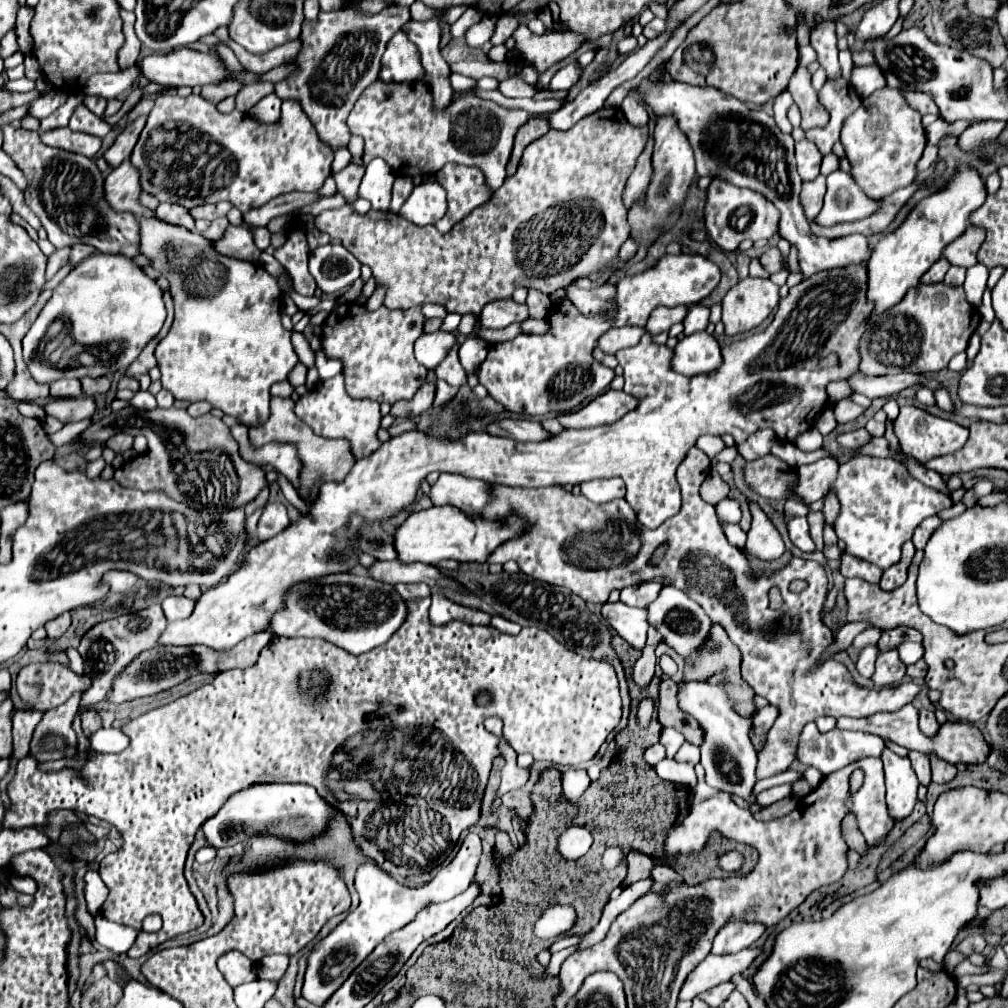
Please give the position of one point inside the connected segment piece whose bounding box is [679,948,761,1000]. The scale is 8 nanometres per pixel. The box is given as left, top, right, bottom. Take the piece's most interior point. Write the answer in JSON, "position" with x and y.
{"position":[713,970]}

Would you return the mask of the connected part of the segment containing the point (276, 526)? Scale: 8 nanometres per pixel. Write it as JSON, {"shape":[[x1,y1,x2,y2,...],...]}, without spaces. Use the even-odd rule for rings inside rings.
{"shape":[[267,502,263,508,263,514,259,518,259,524,257,524,257,538,259,538,259,542,269,540,275,534,279,534,281,530,285,530,287,526,289,526,287,508,281,502]]}

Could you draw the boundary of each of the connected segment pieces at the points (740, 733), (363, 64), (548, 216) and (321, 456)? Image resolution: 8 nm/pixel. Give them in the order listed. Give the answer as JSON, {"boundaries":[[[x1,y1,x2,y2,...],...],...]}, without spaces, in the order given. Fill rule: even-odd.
{"boundaries":[[[681,682,679,684,679,708,693,716,703,728,703,744,701,744,701,766,705,768,705,780,709,786,717,786,725,792,735,792,747,802,755,802,751,798,751,788,755,784,755,766,757,766,757,750,751,744,749,732,753,716,741,716,735,710,735,700,721,686,709,686,705,682]],[[347,4,347,8,341,8,339,12,321,12,315,22,305,20,301,30,303,48,293,60,299,64,299,72,275,84,275,94,281,100,299,98,319,138,331,146,333,152,337,152,341,146,347,146,351,138,347,116,353,110,353,104,357,102,359,94,377,80,387,42,409,18,407,6,393,4,383,8,379,14,363,16,355,12,351,4]],[[601,108,569,130,549,130,545,136,531,142,523,152,517,172,505,178,503,186,495,190,485,204,475,208,447,234,437,232,435,226,415,226,389,210,371,210,361,216,349,204,339,210,321,212,317,228,345,244,361,264,371,266,377,286,387,288,383,302,387,308,407,310,425,302,439,302,445,304,449,312,479,314,483,304,511,298,521,286,553,294,557,288,565,288,577,278,601,272,615,262,621,244,629,238,623,190,647,140,648,126,639,128,629,124,619,108],[517,254,523,254,523,270]],[[271,398,271,416,259,428,249,428,249,440,253,446,265,446,269,442,277,444,291,444,299,452,301,472,299,472,299,496,309,496,309,492,319,482,343,482,347,472,351,472,353,464,357,462,355,454,351,452,351,444,347,440,331,440,317,436,299,416,295,414,295,402,291,398]]]}

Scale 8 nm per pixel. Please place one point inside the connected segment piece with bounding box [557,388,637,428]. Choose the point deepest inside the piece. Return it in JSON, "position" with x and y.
{"position":[609,407]}

